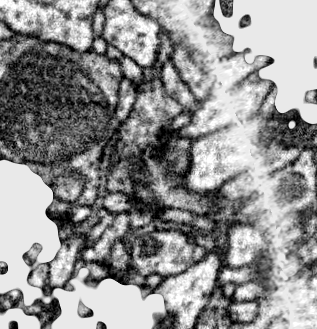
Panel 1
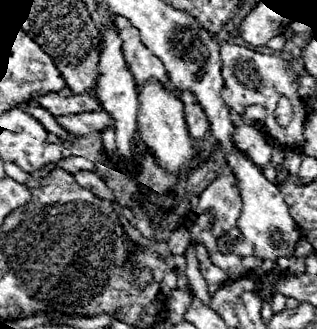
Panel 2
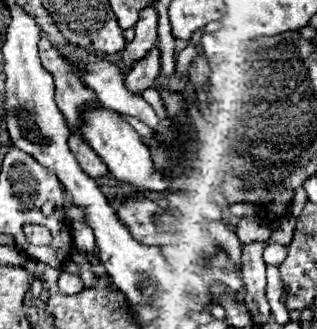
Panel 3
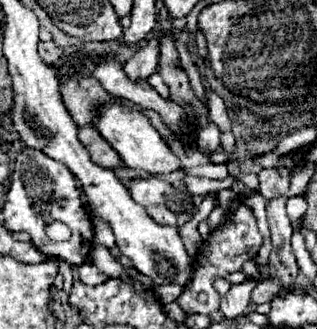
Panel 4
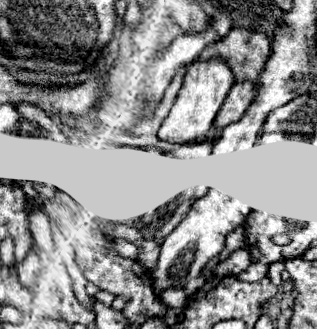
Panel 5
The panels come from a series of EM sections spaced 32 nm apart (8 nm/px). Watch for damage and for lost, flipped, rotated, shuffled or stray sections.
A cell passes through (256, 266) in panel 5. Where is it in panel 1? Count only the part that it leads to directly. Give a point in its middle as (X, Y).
(245, 312)

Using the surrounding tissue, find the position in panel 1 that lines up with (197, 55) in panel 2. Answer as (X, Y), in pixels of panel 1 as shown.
(284, 138)

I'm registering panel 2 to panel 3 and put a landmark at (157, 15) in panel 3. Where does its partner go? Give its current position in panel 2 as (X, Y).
(35, 104)

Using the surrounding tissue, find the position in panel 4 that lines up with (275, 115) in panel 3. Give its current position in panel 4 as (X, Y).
(284, 67)

